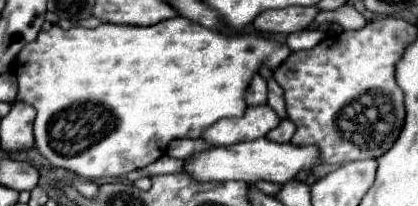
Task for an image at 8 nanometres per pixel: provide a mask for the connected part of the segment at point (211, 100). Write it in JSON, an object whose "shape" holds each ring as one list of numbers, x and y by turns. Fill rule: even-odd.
{"shape":[[174,17,168,21,160,21,150,27,142,25,116,25,116,23,104,23,96,29,86,29,86,27,72,27,72,29,62,29,58,25,52,25,50,31,40,31,38,37,28,43,16,59,16,77,18,77,18,99,30,103,36,109,36,121,34,121,34,141,38,151,50,161,52,167,60,167,66,171,76,173,78,177,84,179,102,179,102,177,120,177,128,171,134,169,144,169,146,165,154,163,158,157,166,153,166,147,174,139,200,139,204,129,214,125,222,117,242,117,246,111,246,89,252,81,252,77,260,71,260,67,276,69,286,57,290,55,288,45,272,41,268,37,262,37,260,33,220,33,208,27,202,27,200,23,194,23,186,17]]}

